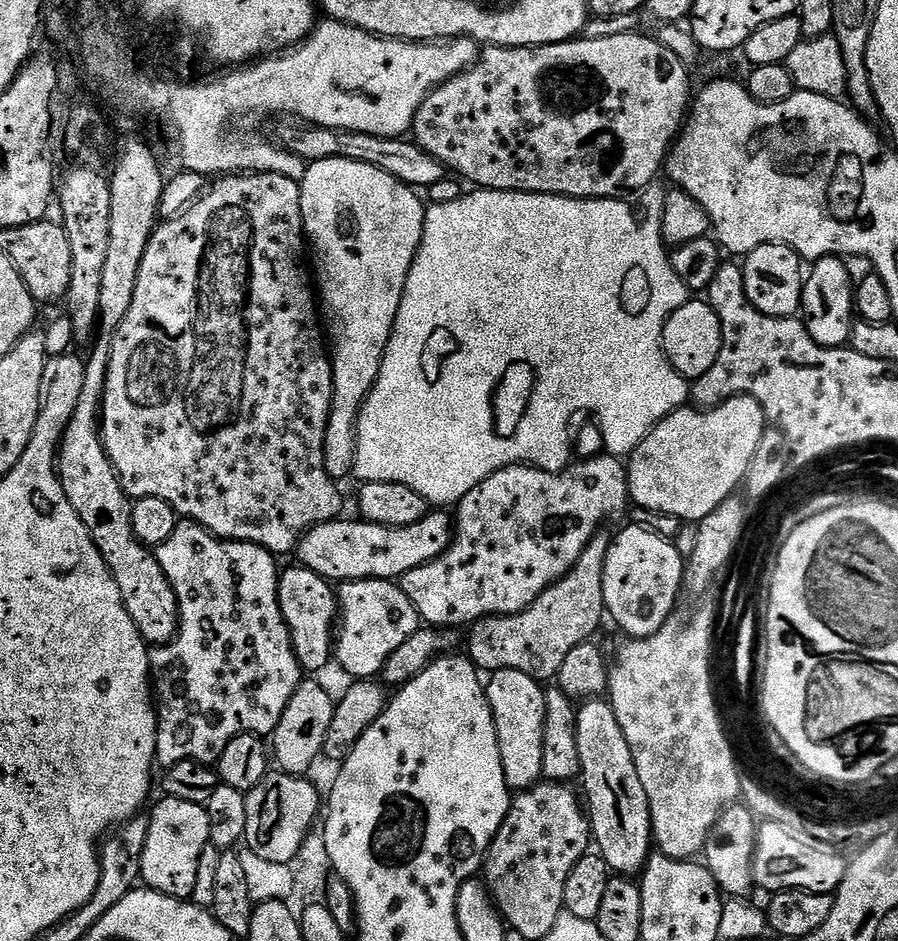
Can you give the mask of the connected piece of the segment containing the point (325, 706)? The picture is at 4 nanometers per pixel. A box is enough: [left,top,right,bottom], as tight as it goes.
[270,679,334,776]

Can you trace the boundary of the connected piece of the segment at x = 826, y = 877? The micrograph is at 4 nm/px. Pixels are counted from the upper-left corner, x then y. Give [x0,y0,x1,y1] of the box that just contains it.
[752,820,846,894]

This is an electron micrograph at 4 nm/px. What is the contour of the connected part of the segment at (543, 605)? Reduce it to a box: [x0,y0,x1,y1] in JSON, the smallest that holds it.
[466,530,610,682]

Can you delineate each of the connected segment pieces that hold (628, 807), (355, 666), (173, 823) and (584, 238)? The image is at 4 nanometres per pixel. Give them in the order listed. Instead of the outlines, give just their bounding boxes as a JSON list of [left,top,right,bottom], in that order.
[[576,698,654,878],[334,580,422,678],[140,796,210,900],[354,182,690,506]]

